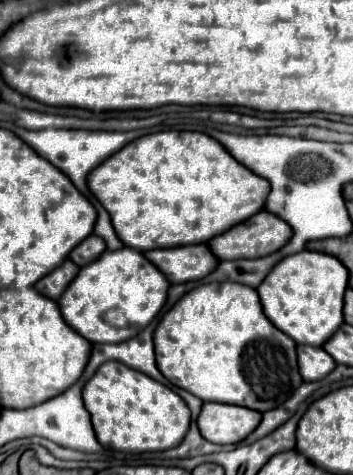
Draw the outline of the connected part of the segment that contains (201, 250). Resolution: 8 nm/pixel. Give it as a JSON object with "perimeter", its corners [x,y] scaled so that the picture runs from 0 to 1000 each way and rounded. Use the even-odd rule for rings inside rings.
{"perimeter":[[[584,516],[431,524],[408,528],[408,541],[442,558],[482,596],[572,587],[618,558],[618,545],[606,545]]]}

